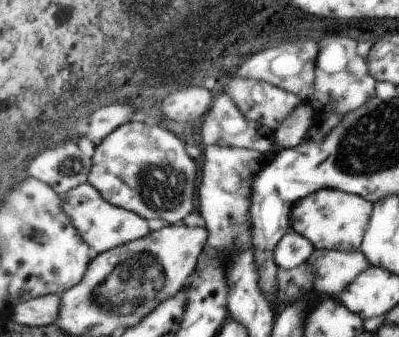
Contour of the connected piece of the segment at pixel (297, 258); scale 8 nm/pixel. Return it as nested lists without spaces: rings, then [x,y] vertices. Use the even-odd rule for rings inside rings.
[[[288,228],[288,232],[280,238],[282,242],[290,242],[288,246],[292,250],[286,250],[286,248],[274,248],[274,262],[278,268],[294,268],[294,266],[300,266],[304,264],[310,254],[314,252],[314,246],[308,238],[304,238],[302,234],[298,234],[296,230]]]

